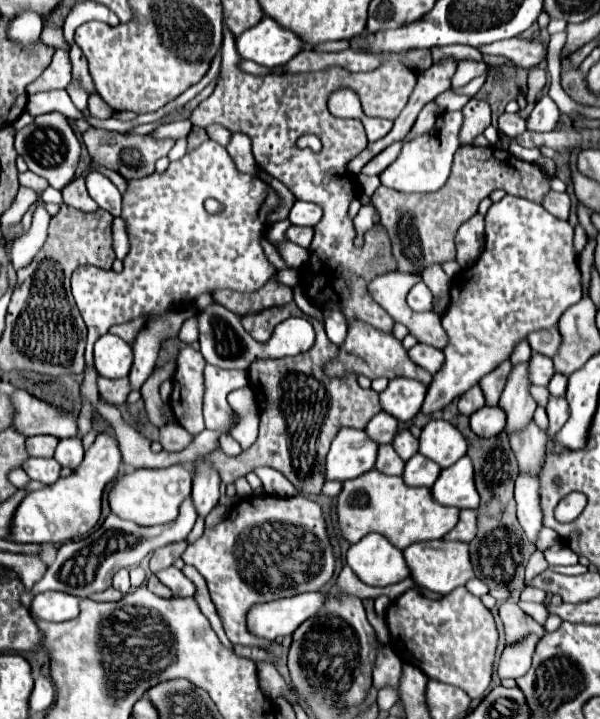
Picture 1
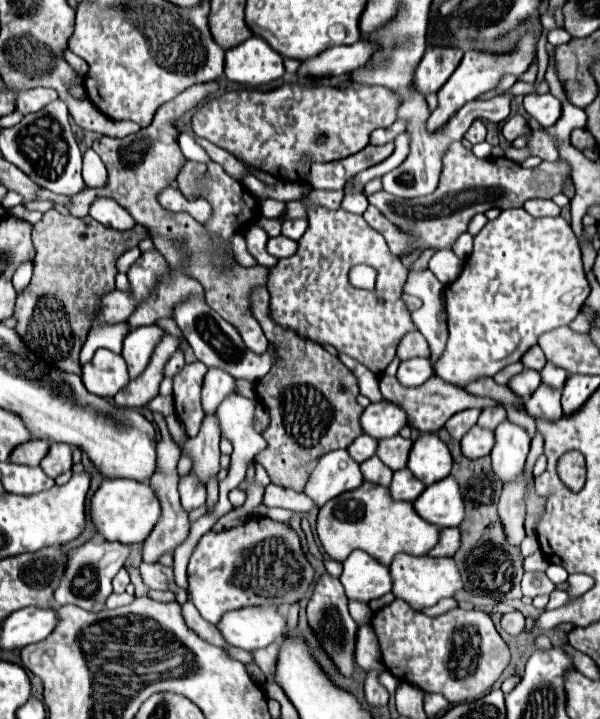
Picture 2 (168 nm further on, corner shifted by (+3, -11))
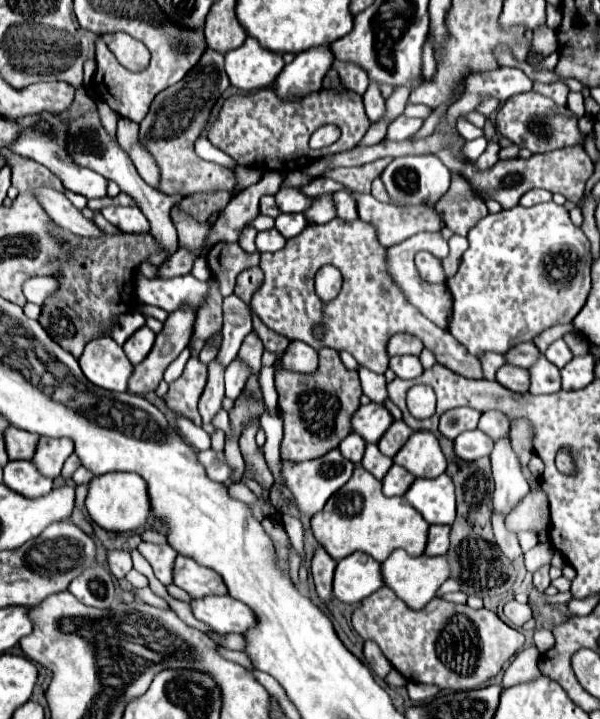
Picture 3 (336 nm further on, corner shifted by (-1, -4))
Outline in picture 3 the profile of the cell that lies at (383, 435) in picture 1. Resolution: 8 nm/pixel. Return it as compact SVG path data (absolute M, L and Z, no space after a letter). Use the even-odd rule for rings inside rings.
M351 433L349 437L345 437L345 439L339 443L337 449L341 451L341 455L343 455L345 459L349 459L349 461L355 463L355 465L359 465L359 463L361 463L361 457L363 457L363 451L365 451L365 441L363 441L357 433Z

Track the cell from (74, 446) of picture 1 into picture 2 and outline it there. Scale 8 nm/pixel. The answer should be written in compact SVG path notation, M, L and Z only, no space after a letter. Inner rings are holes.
M51 444L49 454L43 458L41 468L47 476L57 478L59 474L69 472L73 466L73 458L71 458L71 446L67 444Z

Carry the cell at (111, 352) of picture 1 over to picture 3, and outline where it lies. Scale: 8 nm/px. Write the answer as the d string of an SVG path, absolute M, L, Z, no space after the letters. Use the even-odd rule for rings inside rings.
M99 337L85 345L79 357L83 375L97 387L119 391L127 389L127 381L133 373L133 365L127 359L123 347L119 347L111 337Z

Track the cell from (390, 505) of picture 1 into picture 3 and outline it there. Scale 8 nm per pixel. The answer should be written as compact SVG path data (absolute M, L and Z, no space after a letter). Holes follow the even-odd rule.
M357 465L353 469L353 475L351 479L337 491L329 497L327 505L323 507L321 513L317 513L313 519L311 519L311 531L317 539L317 543L335 559L343 559L355 551L363 551L367 555L371 555L375 561L383 563L391 551L395 549L405 549L409 555L421 555L425 545L427 545L427 529L429 529L429 523L421 517L419 511L415 511L407 499L403 497L385 497L381 493L381 481L377 481L371 473L367 473L361 465Z

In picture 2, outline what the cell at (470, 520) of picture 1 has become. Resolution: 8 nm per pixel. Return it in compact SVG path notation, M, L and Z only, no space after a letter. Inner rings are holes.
M443 528L439 544L429 552L429 556L455 556L461 542L461 530L459 528Z

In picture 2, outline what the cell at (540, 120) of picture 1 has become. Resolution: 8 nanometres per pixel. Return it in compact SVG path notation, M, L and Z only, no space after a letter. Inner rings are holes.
M529 94L523 100L527 114L543 128L553 126L561 116L561 102L551 94Z

